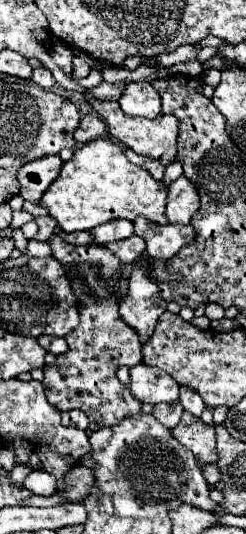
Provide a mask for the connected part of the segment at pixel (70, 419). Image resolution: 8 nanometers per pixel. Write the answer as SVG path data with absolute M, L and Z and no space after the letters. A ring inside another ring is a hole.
M82 410L64 412L62 414L62 424L64 426L76 426L76 428L82 428L82 430L88 428L88 420L86 420L86 414Z

